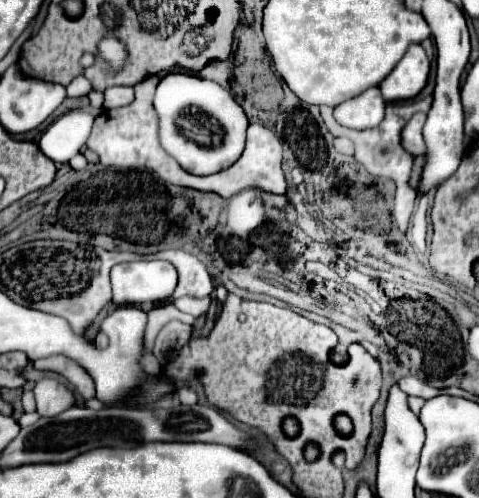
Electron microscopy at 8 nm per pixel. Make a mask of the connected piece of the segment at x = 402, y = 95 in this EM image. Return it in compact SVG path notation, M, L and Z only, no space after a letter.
M410 45L406 55L394 67L394 71L386 77L386 81L380 83L384 99L392 103L416 97L424 89L428 73L430 61L424 55L424 49L420 45Z

